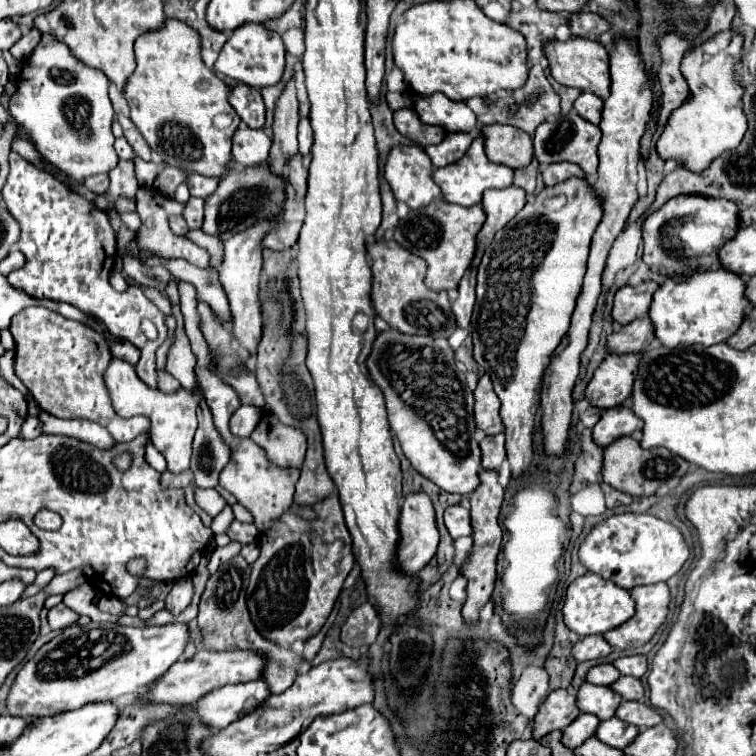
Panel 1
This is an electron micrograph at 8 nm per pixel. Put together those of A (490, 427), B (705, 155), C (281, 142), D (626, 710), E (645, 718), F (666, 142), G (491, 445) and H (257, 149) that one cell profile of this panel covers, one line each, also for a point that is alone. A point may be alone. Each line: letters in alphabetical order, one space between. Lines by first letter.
A
B F
C
D E
G
H

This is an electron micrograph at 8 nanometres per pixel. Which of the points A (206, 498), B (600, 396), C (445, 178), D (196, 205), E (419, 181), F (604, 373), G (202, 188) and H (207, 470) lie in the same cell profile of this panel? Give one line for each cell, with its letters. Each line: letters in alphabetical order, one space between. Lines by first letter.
A
B F
C
D
E
G
H

